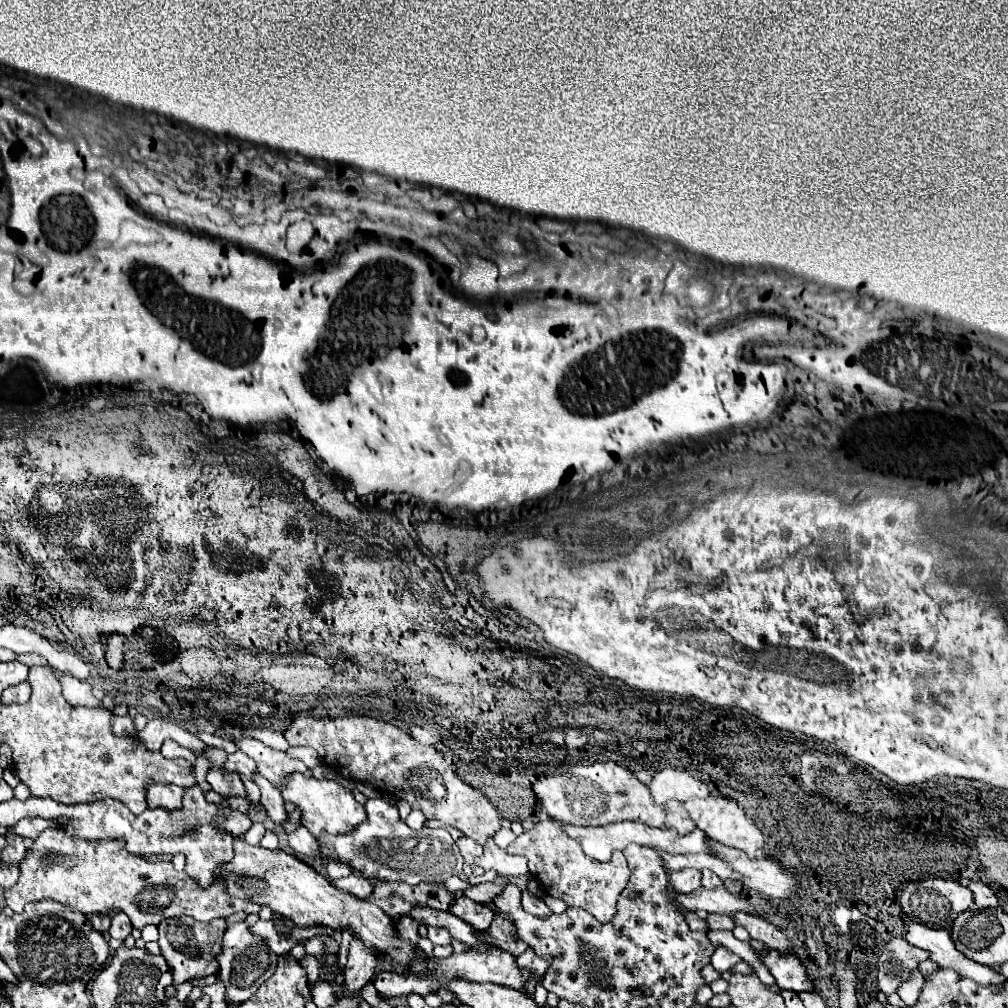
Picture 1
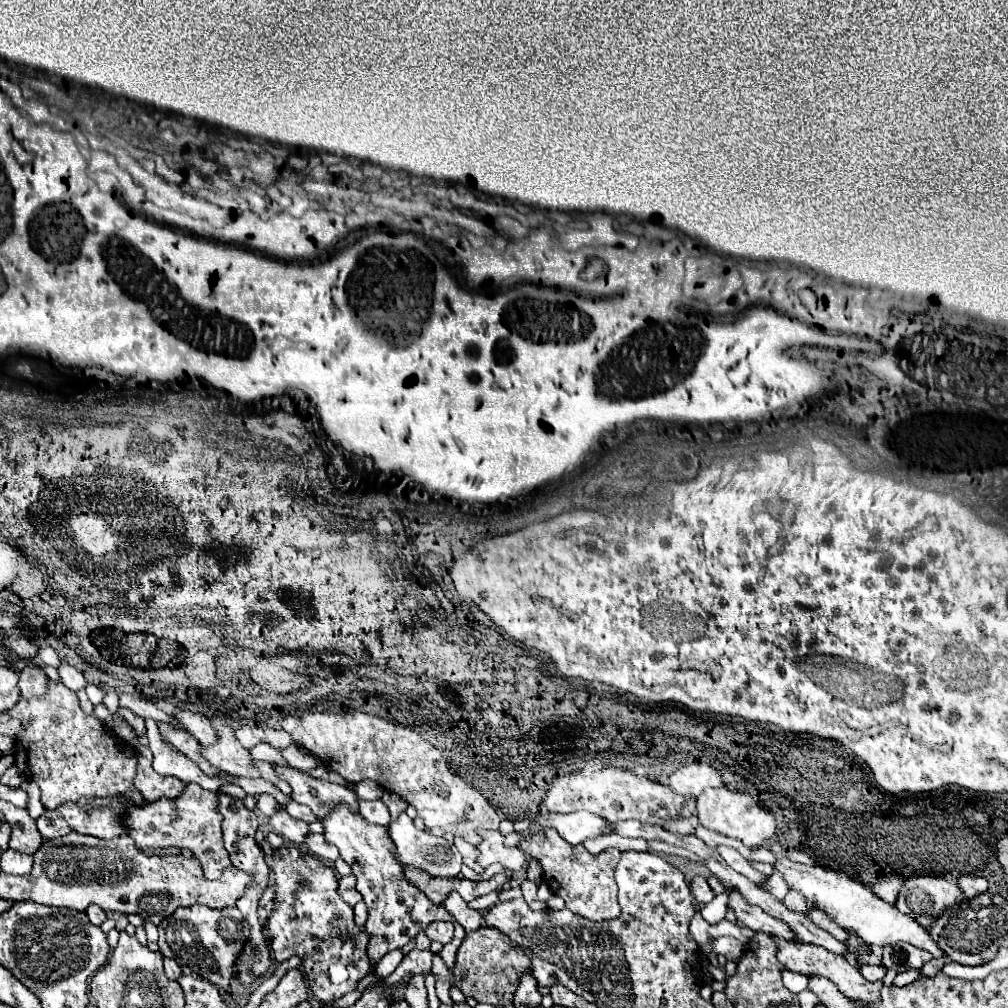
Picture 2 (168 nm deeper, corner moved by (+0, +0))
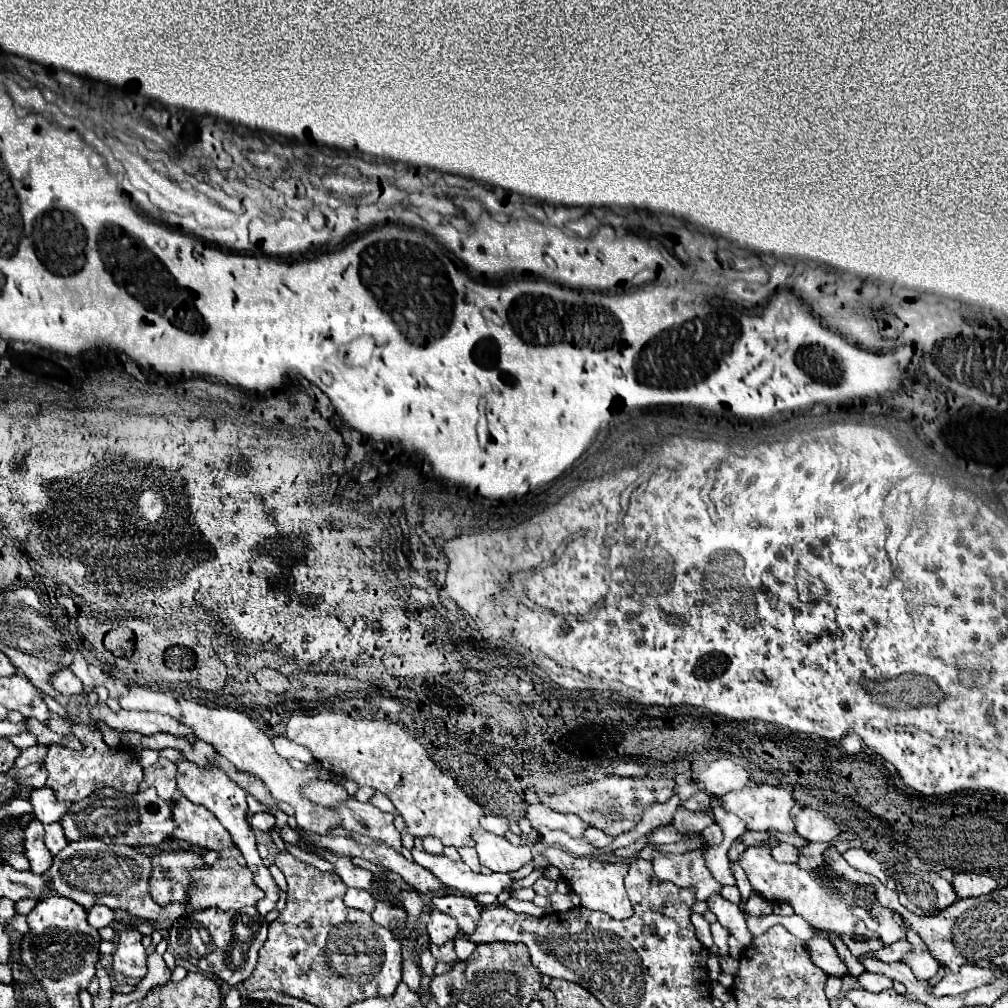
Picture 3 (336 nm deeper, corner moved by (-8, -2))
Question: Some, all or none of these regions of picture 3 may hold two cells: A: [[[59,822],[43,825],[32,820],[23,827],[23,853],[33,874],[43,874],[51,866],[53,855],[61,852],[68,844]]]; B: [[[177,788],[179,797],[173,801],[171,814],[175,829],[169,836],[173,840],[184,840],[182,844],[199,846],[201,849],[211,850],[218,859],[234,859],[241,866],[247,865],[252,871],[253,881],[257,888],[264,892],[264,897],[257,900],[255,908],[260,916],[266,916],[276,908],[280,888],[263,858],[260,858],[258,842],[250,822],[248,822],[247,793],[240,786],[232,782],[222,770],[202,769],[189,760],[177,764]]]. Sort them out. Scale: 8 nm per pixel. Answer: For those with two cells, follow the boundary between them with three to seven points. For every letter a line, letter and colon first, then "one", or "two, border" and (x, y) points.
A: two, border (44, 825), (43, 843), (53, 854)
B: two, border (180, 794), (185, 795), (191, 801), (203, 805), (215, 817), (228, 832), (245, 864)

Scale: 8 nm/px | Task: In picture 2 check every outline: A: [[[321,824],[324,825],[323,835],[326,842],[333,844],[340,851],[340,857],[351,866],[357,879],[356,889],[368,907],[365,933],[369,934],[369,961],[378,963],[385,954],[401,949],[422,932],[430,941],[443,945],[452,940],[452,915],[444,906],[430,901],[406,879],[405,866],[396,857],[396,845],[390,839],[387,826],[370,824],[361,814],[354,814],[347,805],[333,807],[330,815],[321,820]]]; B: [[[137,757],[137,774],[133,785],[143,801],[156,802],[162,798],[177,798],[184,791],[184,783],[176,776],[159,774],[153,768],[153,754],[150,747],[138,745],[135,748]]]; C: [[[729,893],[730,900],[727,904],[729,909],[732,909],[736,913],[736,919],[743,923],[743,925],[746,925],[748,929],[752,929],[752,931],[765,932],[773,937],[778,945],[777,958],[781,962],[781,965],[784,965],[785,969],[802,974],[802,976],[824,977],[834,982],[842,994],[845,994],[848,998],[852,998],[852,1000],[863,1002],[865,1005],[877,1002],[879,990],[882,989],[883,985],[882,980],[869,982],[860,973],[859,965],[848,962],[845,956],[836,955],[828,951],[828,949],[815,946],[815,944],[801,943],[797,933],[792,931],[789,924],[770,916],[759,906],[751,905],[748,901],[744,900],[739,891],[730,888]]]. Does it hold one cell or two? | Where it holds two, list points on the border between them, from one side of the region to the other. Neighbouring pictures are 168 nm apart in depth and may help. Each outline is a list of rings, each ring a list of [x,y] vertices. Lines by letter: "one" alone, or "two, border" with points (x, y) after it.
A: two, border (451, 921), (434, 920), (424, 931)
B: one
C: two, border (773, 937), (782, 937), (788, 941), (800, 942)

